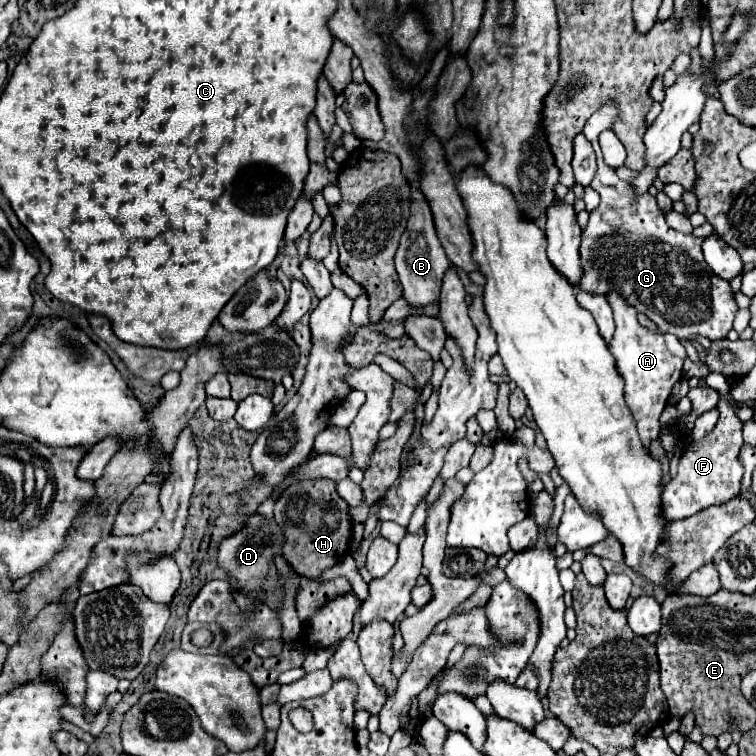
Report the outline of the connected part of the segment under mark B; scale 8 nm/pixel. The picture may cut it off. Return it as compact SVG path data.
M410 186L410 190L412 190L410 218L408 218L408 226L400 238L400 246L396 250L394 262L396 262L396 272L398 272L402 288L404 288L404 298L410 304L424 306L424 304L432 304L438 298L442 278L452 264L448 262L444 248L440 246L440 240L436 236L434 218L432 218L428 200L424 198L424 194L420 194L420 190L416 186Z

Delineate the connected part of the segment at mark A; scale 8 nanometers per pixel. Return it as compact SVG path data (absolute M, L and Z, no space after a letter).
M612 290L612 294L606 298L614 310L614 320L616 320L616 332L614 332L614 338L608 344L608 348L616 358L616 368L620 372L620 376L624 378L624 398L636 418L638 434L648 448L650 442L660 432L658 418L660 418L662 410L666 408L666 402L672 394L672 386L682 376L684 360L670 354L670 350L664 344L664 336L660 332L652 332L638 324L636 308L628 306L628 302L624 302L624 296L618 290Z

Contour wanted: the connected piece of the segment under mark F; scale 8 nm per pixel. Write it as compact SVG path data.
M712 372L706 378L706 384L710 388L716 388L722 394L722 400L718 402L720 410L720 420L712 432L708 432L702 440L694 442L688 446L680 458L678 464L678 474L666 484L666 490L662 494L662 512L664 518L672 520L682 520L688 516L698 514L700 510L716 504L724 504L736 496L740 496L740 484L744 476L744 468L740 464L740 448L744 444L742 440L742 422L736 416L736 408L730 406L728 402L728 392L730 384L720 372Z

